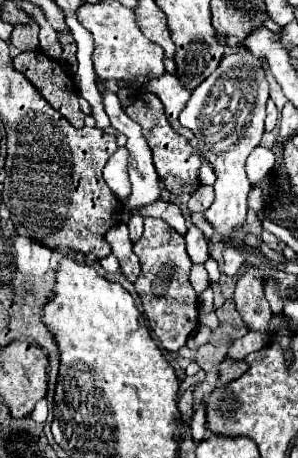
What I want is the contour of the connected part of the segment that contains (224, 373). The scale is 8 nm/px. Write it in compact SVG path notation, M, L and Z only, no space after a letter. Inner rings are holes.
M225 359L225 361L219 365L219 379L221 379L221 383L231 383L231 381L239 379L247 369L249 369L249 365L247 365L245 361Z

